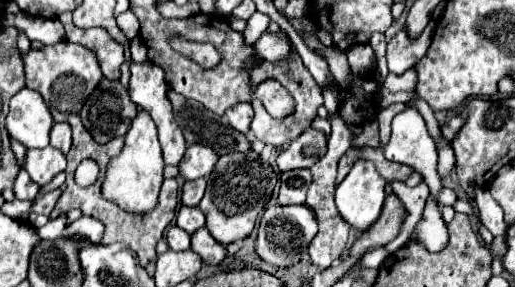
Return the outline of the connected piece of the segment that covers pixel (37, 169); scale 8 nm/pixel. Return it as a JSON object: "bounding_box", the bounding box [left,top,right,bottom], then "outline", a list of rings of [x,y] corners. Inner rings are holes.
{"bounding_box":[25,146,65,188],"outline":[[[53,146],[41,148],[41,150],[27,150],[25,158],[25,170],[31,176],[33,182],[37,182],[41,188],[47,186],[55,174],[65,170],[65,154],[59,150],[53,150]]]}

